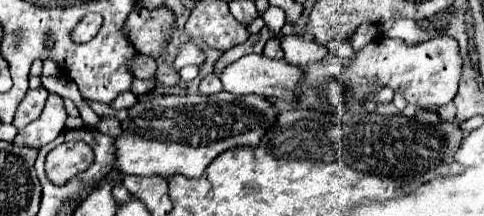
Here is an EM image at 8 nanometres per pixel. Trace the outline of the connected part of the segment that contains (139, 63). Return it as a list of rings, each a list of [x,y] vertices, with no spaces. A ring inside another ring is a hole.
[[[137,56],[129,60],[129,72],[135,78],[155,78],[155,58],[153,56]]]

